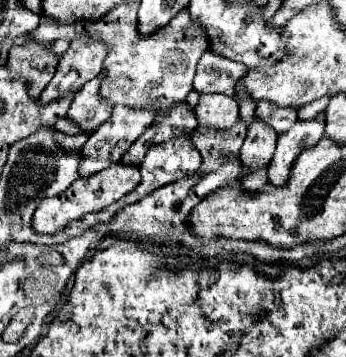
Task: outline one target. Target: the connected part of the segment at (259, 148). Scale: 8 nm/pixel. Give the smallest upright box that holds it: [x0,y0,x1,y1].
[239,119,277,173]

